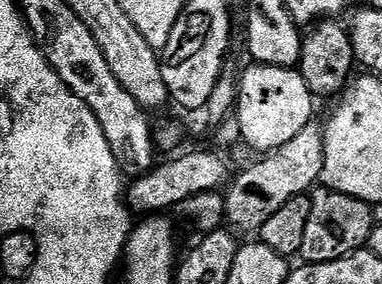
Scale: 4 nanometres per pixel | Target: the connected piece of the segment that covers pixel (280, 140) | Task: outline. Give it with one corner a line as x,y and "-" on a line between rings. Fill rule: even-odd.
250,64
245,74
240,74
237,108
235,118
239,123
241,141
251,148
258,149
261,155
268,155
273,150
291,143
303,127
314,120
313,104
315,98
307,87
300,68
275,67
274,65

